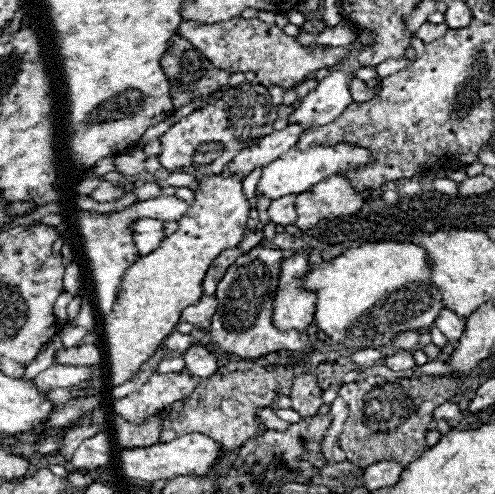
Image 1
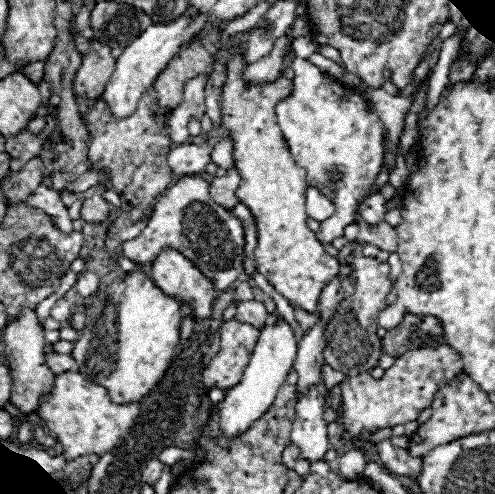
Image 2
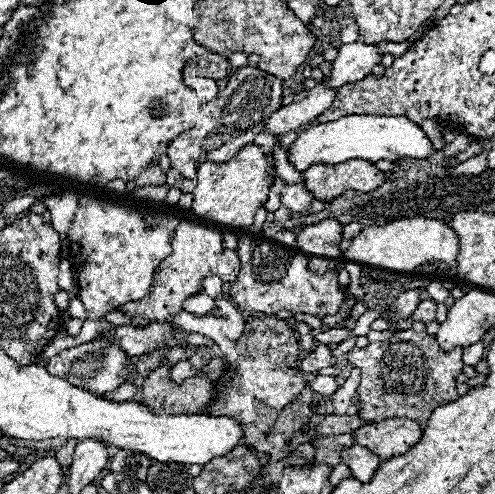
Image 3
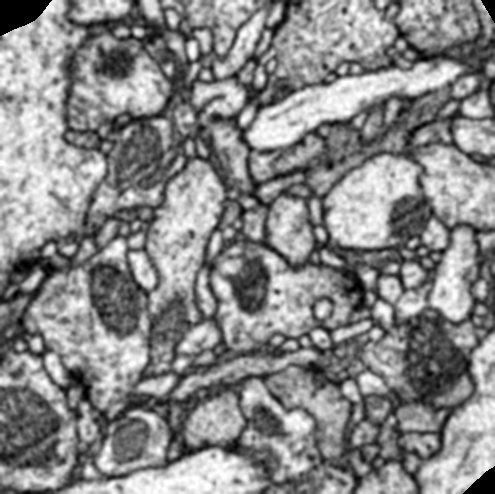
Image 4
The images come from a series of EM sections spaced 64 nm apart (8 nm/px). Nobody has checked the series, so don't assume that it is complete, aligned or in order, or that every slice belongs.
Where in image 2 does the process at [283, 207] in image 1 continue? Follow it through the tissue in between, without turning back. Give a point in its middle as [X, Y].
[252, 311]

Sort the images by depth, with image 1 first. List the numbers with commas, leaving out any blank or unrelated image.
1, 2, 3, 4

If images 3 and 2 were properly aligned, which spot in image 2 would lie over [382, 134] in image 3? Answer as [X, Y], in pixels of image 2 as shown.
[237, 418]

